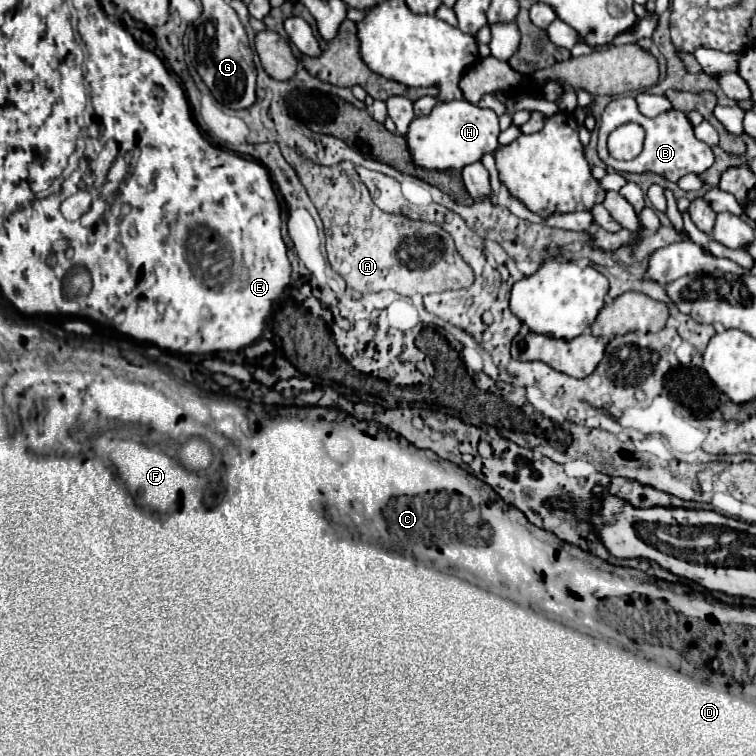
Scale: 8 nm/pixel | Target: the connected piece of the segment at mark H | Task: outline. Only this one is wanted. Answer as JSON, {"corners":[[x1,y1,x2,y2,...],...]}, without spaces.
{"corners":[[452,100,434,106,430,116,414,118,406,134,406,142,414,164,428,170,448,170,448,168,464,168,480,160,484,154,496,152,500,148,498,144,500,132,502,130,496,112,480,108,468,100]]}

